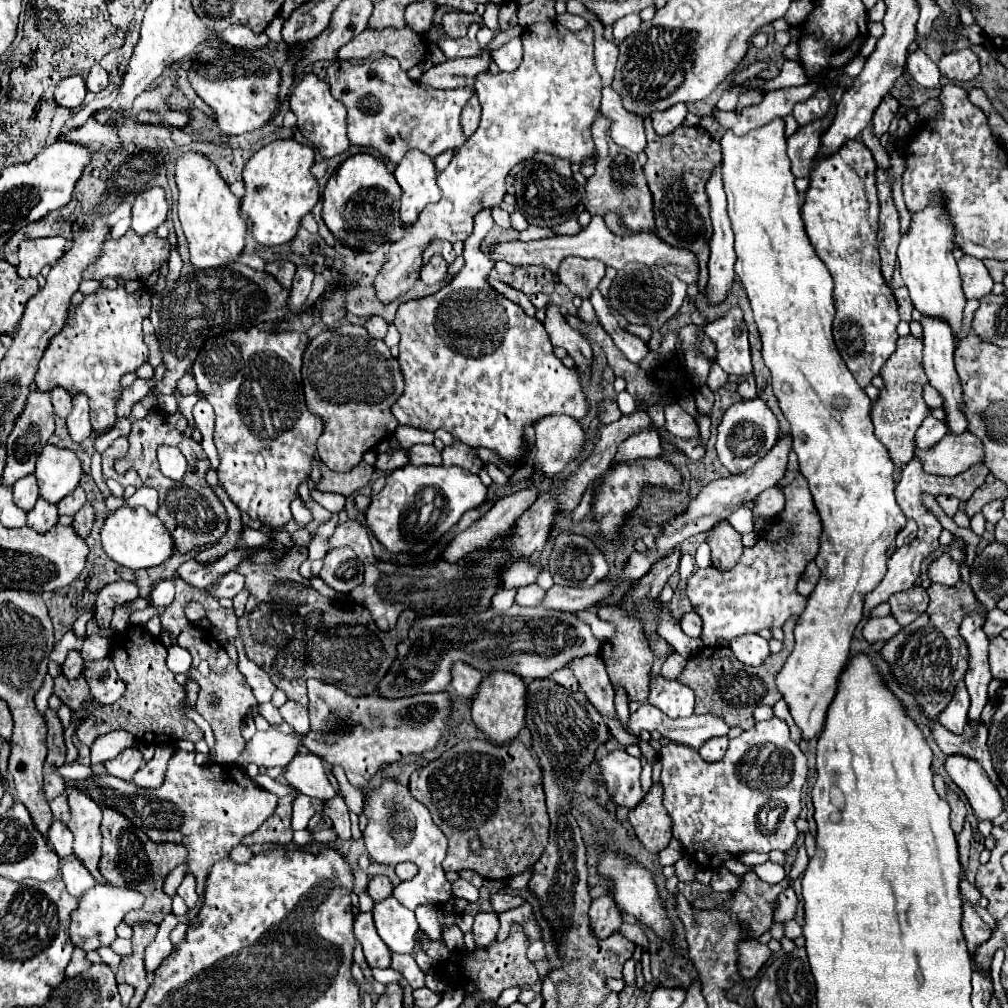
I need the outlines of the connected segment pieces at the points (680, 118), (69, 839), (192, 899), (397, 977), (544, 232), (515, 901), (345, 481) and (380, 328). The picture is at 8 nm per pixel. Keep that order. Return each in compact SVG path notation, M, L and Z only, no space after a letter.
M679 103L679 105L673 105L669 111L659 111L659 113L653 113L651 119L653 119L653 129L657 135L667 135L669 131L677 129L679 125L683 125L687 117L687 107L685 103Z
M55 821L51 825L51 829L49 829L49 843L51 843L53 851L59 855L59 859L69 857L73 853L73 833L61 821Z
M187 873L187 875L183 877L177 893L179 893L179 897L181 897L189 907L195 907L199 895L197 895L197 891L195 891L195 875L193 875L193 873Z
M371 969L371 973L373 973L373 979L375 981L381 981L381 983L399 983L401 979L403 979L403 975L401 973L397 973L397 971L379 971L379 969Z
M531 225L531 227L527 227L525 231L521 231L521 241L529 241L529 239L545 239L545 237L553 237L555 233L553 233L553 229L549 229L549 227L535 227L535 225Z
M507 893L491 895L491 907L493 907L495 913L503 913L503 911L507 911L507 909L511 909L511 907L521 905L521 903L523 903L523 899L513 897L513 895L507 895Z
M365 461L357 463L347 473L333 473L322 462L319 463L319 469L321 469L321 481L315 483L315 487L319 491L331 491L331 493L339 493L345 497L363 489L371 481L371 475L373 475L373 467L367 465Z
M371 317L367 323L365 323L365 329L369 331L369 335L373 339L383 339L385 333L387 333L387 323L383 321L383 317Z

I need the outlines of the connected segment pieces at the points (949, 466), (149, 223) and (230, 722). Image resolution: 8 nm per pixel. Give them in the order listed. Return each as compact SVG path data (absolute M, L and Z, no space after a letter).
M969 431L961 435L961 439L953 439L953 435L945 435L941 443L937 443L929 451L915 449L915 457L923 459L925 471L953 477L961 471L967 471L971 465L983 461L983 443Z
M153 187L137 195L131 209L131 229L137 235L153 233L169 213L169 205L165 199L165 189Z
M187 625L177 639L179 647L187 649L193 655L193 663L189 669L189 679L193 679L199 685L199 697L197 697L197 713L211 725L215 733L215 759L219 765L231 765L235 763L241 747L245 745L245 739L241 737L241 721L245 719L247 711L257 705L257 699L253 697L251 687L247 685L245 677L237 669L237 665L229 659L227 651L217 643L217 639L209 637L209 633L201 631L197 625Z

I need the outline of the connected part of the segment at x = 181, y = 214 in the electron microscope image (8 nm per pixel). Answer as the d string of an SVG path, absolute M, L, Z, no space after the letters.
M185 151L175 161L175 183L179 189L177 217L189 243L191 263L205 269L235 261L243 251L245 219L239 215L239 197L229 191L217 167L203 153Z

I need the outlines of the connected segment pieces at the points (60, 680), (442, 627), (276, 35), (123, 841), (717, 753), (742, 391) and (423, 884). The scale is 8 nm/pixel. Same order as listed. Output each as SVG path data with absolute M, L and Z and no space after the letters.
M59 675L55 679L55 695L67 703L71 707L71 711L75 711L79 705L85 703L85 699L89 697L89 687L85 683L83 677L77 679L65 679L63 675Z
M513 603L505 613L491 609L475 615L417 617L409 637L397 647L399 655L389 669L389 675L381 681L379 695L397 699L417 693L447 691L447 685L451 683L449 667L453 667L457 659L473 665L483 675L503 669L523 677L525 681L545 679L575 659L599 653L601 645L603 641L599 641L589 625L577 619L575 613L545 609L539 605L521 607Z
M277 15L277 17L269 23L269 27L265 29L265 33L269 35L269 39L271 39L271 41L281 43L281 27L283 27L283 19Z
M103 807L103 845L101 845L101 859L99 871L107 879L107 883L117 883L119 887L133 887L135 891L143 891L145 905L139 911L131 911L125 915L127 925L135 923L161 923L171 913L171 897L163 893L163 881L169 871L183 861L187 861L187 847L179 843L153 843L145 833L133 829L133 823L117 813L117 809Z
M715 737L715 739L707 739L705 741L705 747L699 749L699 755L705 759L705 761L717 761L725 755L727 751L727 741L729 737Z
M749 375L745 381L741 381L741 383L739 383L737 393L739 393L743 399L755 399L755 397L757 397L757 391L755 391L755 379L753 379L753 375Z
M385 779L377 789L365 795L363 813L367 815L363 841L373 861L381 865L393 865L393 867L397 863L411 861L419 867L419 873L413 879L415 881L413 901L399 901L399 903L411 911L415 911L415 907L421 903L429 903L429 905L445 903L445 899L449 899L451 893L451 883L445 879L445 871L441 867L447 855L447 837L433 823L427 807L411 795L409 787Z

